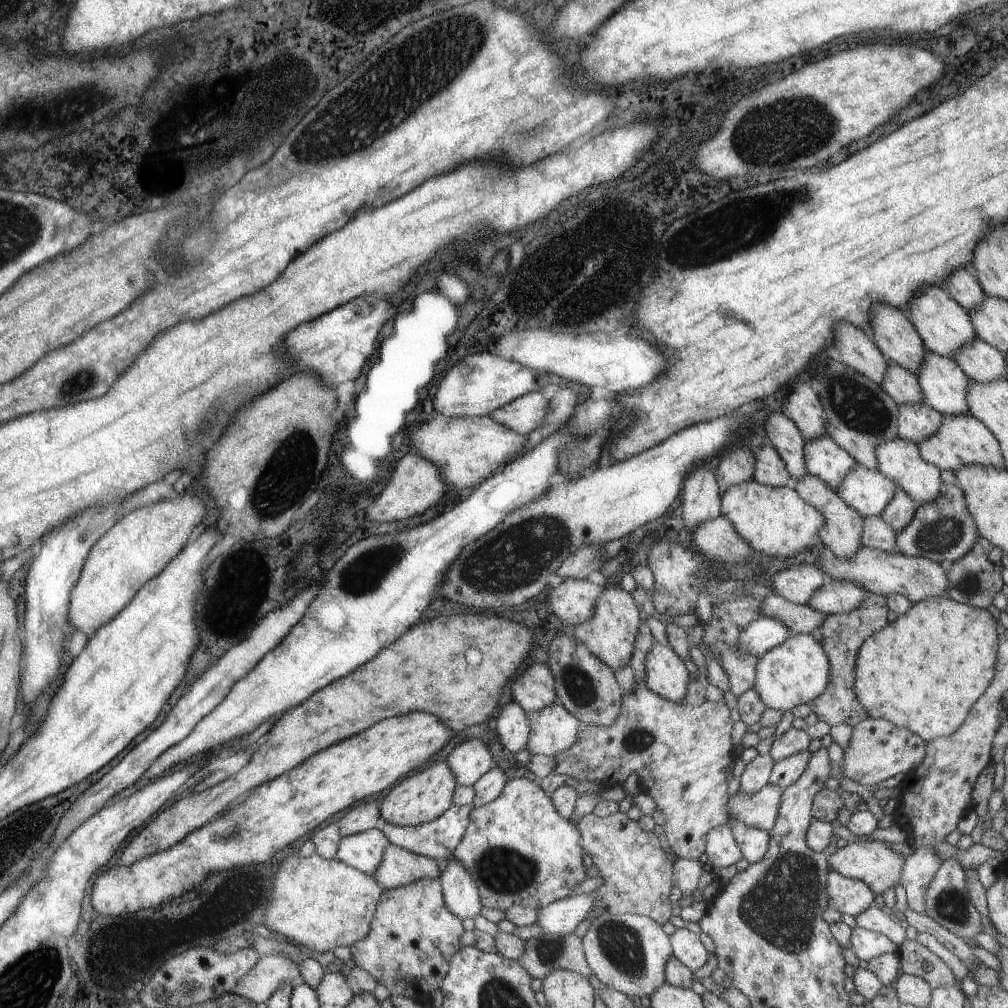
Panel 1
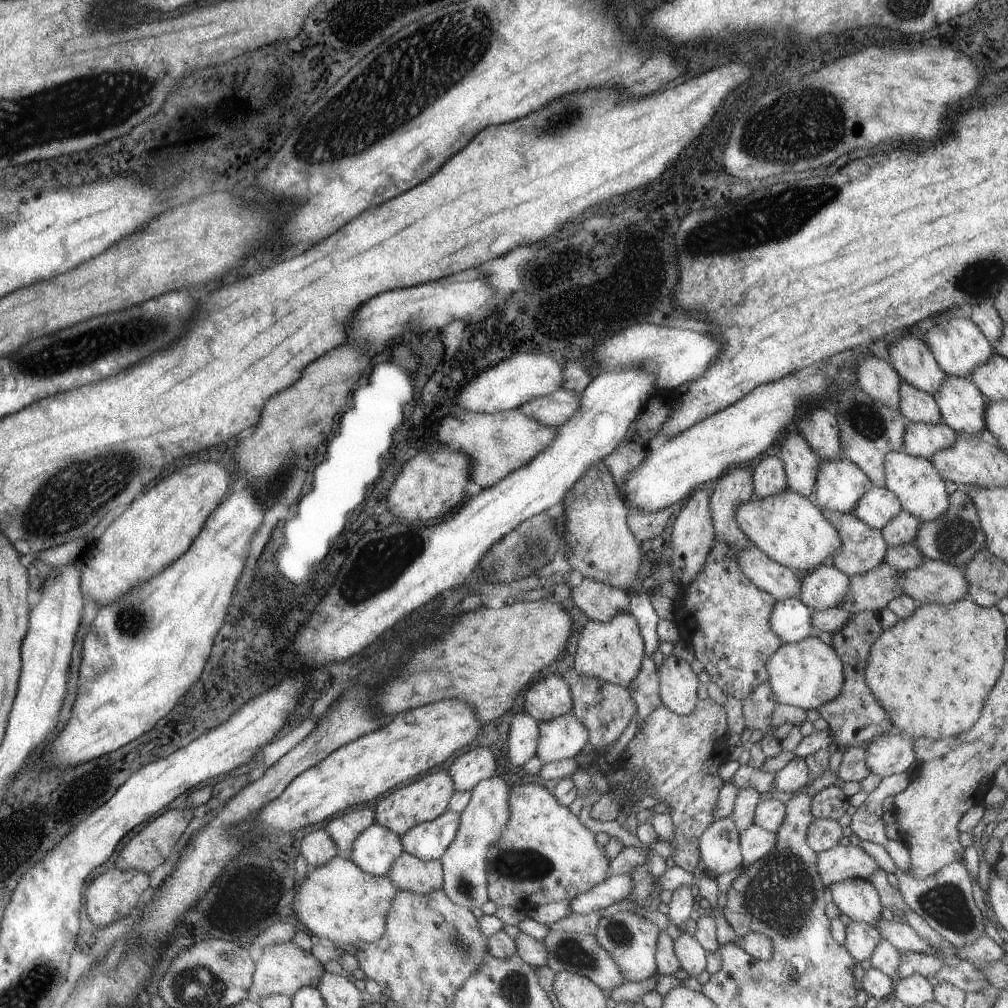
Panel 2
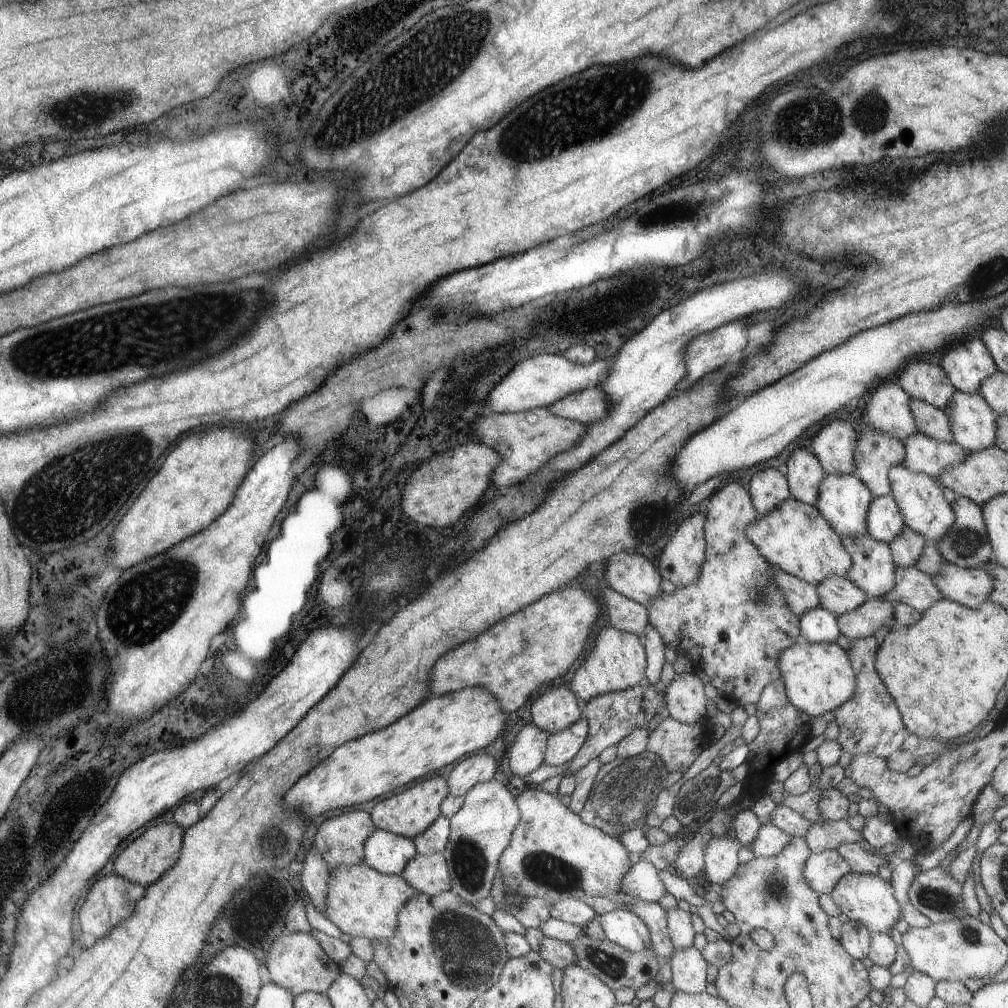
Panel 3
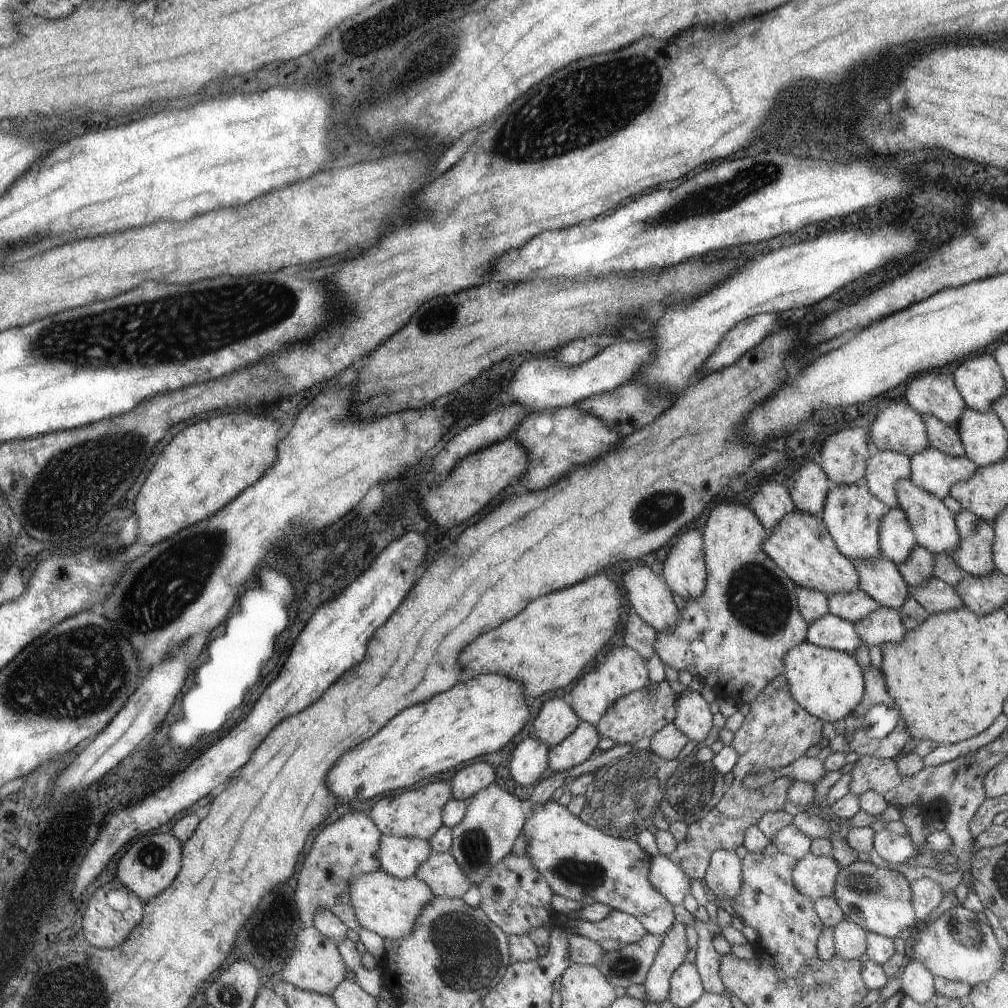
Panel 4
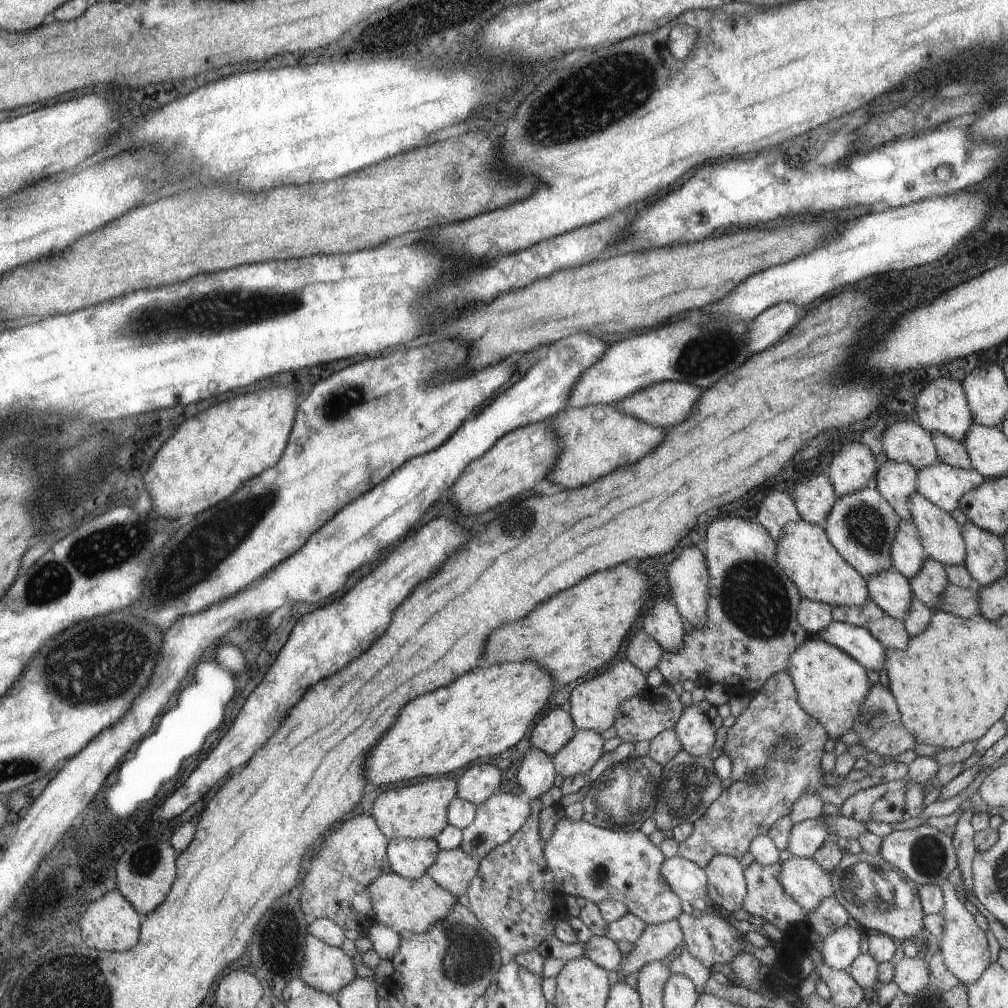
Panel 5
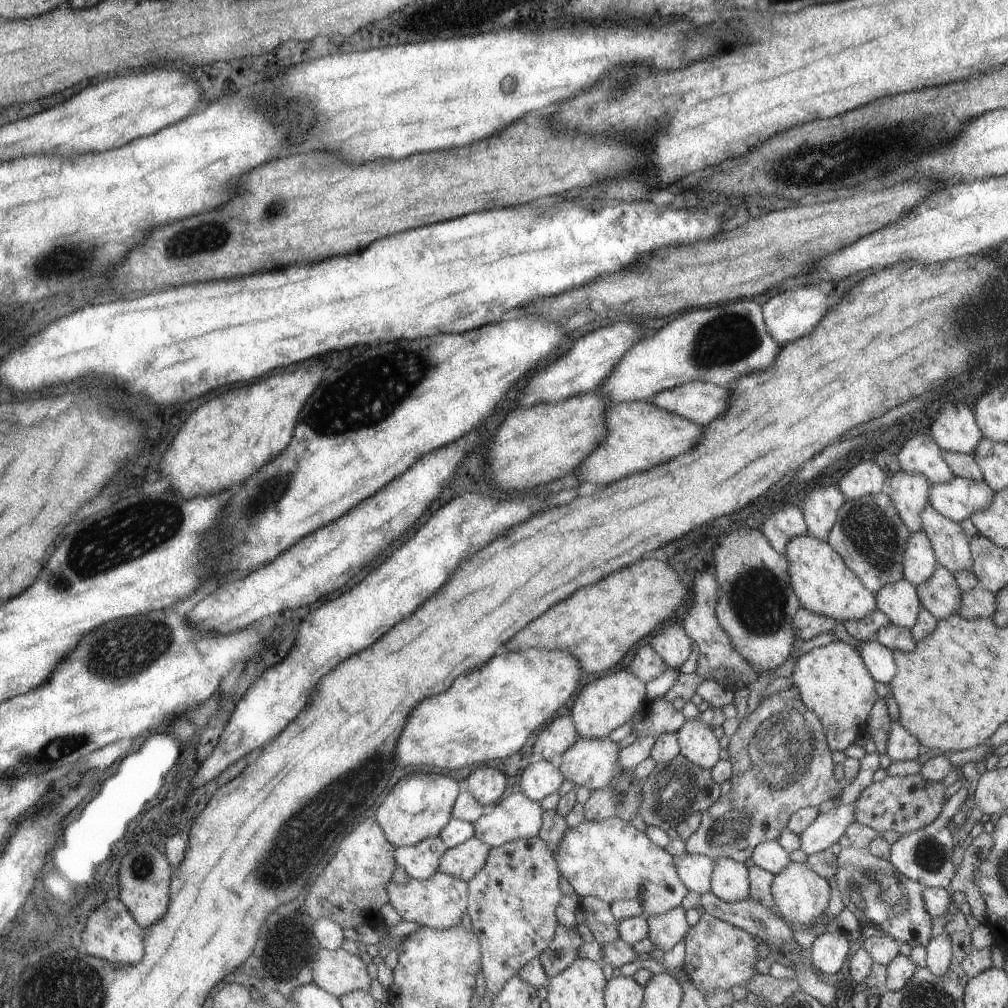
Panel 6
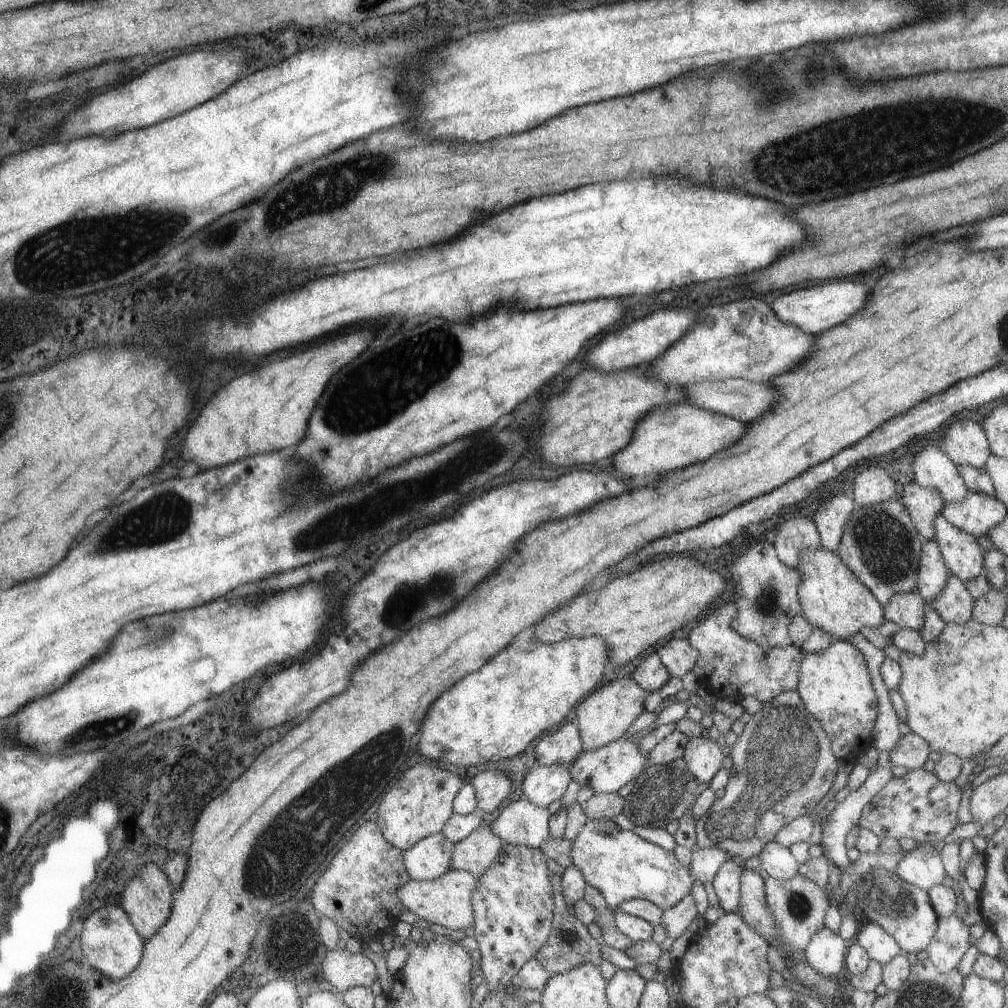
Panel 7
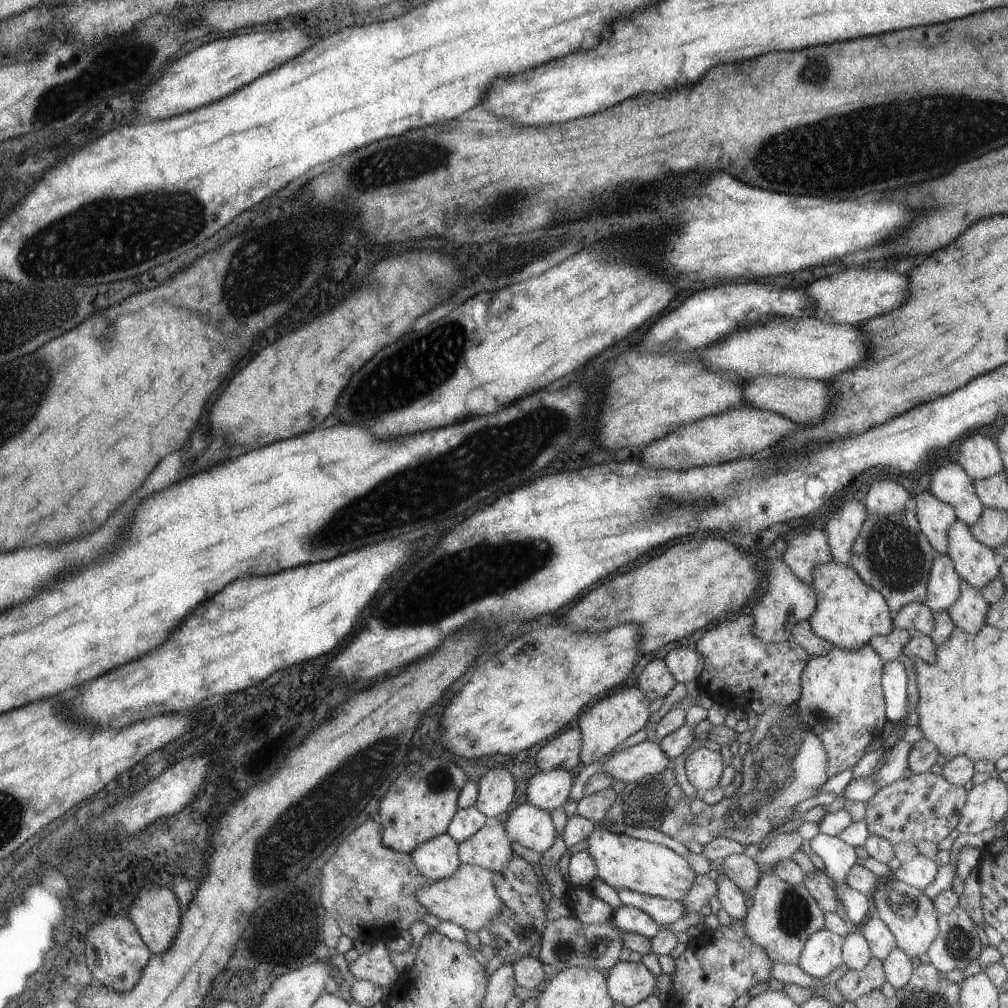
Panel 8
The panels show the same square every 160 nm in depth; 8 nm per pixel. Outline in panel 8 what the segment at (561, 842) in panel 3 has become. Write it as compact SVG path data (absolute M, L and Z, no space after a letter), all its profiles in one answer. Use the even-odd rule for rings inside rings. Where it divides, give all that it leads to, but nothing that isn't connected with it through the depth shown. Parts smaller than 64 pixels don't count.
M604 823L595 824L585 840L585 850L593 859L596 876L616 891L629 889L650 897L680 901L685 898L697 876L685 859L667 846L636 839L625 833L610 832ZM569 883L562 898L574 918L582 923L601 924L611 918L612 908L587 887L576 887Z

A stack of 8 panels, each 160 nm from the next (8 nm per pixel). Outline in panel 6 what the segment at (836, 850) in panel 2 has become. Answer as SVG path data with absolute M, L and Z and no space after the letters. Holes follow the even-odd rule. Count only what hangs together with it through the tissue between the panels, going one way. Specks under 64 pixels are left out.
M789 861L781 872L774 875L774 880L770 884L770 892L774 898L775 912L779 912L783 920L791 923L793 928L811 927L822 920L830 900L830 887L827 880L819 876L806 862Z

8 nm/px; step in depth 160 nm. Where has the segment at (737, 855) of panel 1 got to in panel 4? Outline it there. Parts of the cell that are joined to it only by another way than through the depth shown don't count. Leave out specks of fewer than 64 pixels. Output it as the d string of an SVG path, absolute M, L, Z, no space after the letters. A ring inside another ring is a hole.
M719 849L710 854L706 874L703 877L705 886L711 890L716 902L730 902L742 886L741 859L735 851Z

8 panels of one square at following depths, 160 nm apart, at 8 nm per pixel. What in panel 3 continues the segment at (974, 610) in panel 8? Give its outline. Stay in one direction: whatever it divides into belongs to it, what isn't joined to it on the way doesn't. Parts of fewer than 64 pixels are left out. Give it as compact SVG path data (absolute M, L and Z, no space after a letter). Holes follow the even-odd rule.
M904 524L901 534L895 536L889 543L894 566L897 568L913 567L926 543L924 536Z

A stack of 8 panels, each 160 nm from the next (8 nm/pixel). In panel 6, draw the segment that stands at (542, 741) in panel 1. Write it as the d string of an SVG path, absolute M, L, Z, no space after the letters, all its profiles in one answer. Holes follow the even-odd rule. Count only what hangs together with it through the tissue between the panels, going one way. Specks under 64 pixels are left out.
M579 737L558 759L557 770L565 780L590 791L609 787L619 775L627 773L619 764L620 748L607 738Z

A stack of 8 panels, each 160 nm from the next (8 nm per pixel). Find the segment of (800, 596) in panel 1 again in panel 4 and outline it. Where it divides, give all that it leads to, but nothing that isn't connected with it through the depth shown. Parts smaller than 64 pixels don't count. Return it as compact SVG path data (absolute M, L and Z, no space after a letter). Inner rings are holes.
M858 588L844 593L829 593L827 600L831 614L852 623L878 607L878 604L867 593Z

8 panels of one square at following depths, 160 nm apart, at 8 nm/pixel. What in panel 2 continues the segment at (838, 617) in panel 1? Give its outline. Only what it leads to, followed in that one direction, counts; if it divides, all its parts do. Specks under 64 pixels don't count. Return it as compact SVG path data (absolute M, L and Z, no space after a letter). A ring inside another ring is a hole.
M861 611L851 615L850 619L843 624L843 628L832 634L831 646L842 661L844 683L841 692L834 699L823 703L816 710L827 722L841 750L845 747L859 747L865 750L871 739L877 739L879 735L885 735L887 731L893 730L890 726L893 721L890 720L881 702L869 690L865 679L866 660L869 658L870 648L878 640L882 631L878 613Z

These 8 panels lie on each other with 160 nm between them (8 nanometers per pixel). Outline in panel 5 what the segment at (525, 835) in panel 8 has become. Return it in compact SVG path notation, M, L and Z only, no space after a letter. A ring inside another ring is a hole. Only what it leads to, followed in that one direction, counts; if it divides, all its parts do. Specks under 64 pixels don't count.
M500 791L494 792L485 802L476 805L473 820L461 829L462 837L459 847L463 849L463 852L481 862L483 855L505 843L515 831L522 827L529 816L529 804L527 802L523 802L511 794L501 794Z

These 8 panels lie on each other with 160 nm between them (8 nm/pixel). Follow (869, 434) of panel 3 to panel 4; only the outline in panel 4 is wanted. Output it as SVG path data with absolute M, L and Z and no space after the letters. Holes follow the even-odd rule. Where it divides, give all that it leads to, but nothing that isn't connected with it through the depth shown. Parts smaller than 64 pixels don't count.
M872 449L865 467L864 484L888 508L898 506L896 486L898 480L910 475L910 457L903 453Z

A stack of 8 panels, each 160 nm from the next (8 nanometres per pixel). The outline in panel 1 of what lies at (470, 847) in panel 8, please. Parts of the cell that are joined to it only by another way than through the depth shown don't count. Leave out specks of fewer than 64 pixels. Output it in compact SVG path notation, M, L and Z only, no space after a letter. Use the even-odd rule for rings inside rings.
M388 844L379 868L370 875L383 890L389 890L414 883L417 879L438 878L438 870L433 859Z

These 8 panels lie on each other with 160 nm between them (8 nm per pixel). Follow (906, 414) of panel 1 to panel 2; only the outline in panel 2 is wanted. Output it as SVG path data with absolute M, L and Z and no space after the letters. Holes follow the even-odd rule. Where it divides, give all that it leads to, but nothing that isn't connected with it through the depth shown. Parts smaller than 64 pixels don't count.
M908 421L901 450L911 456L929 459L931 455L950 447L955 439L955 430L944 422L927 424Z

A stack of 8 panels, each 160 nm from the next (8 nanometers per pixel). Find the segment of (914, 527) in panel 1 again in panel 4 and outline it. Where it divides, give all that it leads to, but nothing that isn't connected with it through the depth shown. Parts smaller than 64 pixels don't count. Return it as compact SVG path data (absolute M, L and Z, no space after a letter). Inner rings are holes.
M960 509L955 520L960 536L957 550L950 554L955 564L973 576L989 575L995 570L992 554L994 528L990 522L965 509Z

